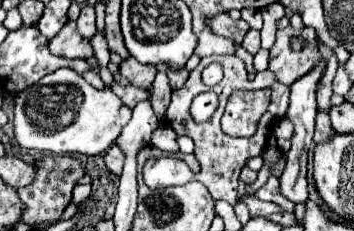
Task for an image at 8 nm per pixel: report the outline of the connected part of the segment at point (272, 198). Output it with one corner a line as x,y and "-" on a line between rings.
270,176
268,182
266,182
262,188
258,188
256,196
258,196
260,200
268,200
268,202
274,202
274,204
282,206
286,212
294,212
294,206
296,206
296,204
282,196
282,192
280,192
280,188
278,188
278,178
276,178
276,176

